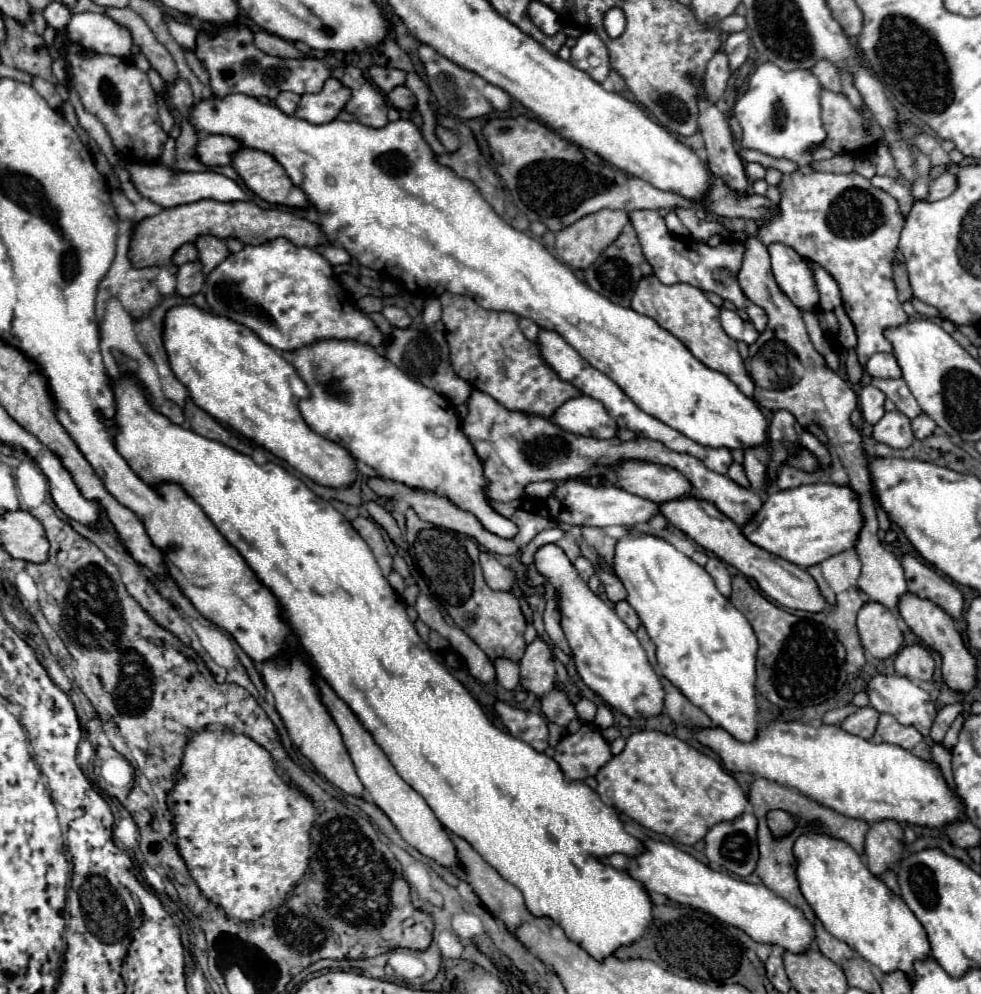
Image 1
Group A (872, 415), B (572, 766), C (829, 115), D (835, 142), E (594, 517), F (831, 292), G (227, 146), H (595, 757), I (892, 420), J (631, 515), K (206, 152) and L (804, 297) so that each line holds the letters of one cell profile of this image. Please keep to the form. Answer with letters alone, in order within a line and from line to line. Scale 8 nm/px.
A
B H
C D
E J
F
G K
I
L

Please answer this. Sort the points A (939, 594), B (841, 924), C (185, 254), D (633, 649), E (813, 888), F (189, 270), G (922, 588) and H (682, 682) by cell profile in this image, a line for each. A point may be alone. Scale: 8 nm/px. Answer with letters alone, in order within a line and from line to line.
A G
B E
C
D
F
H

